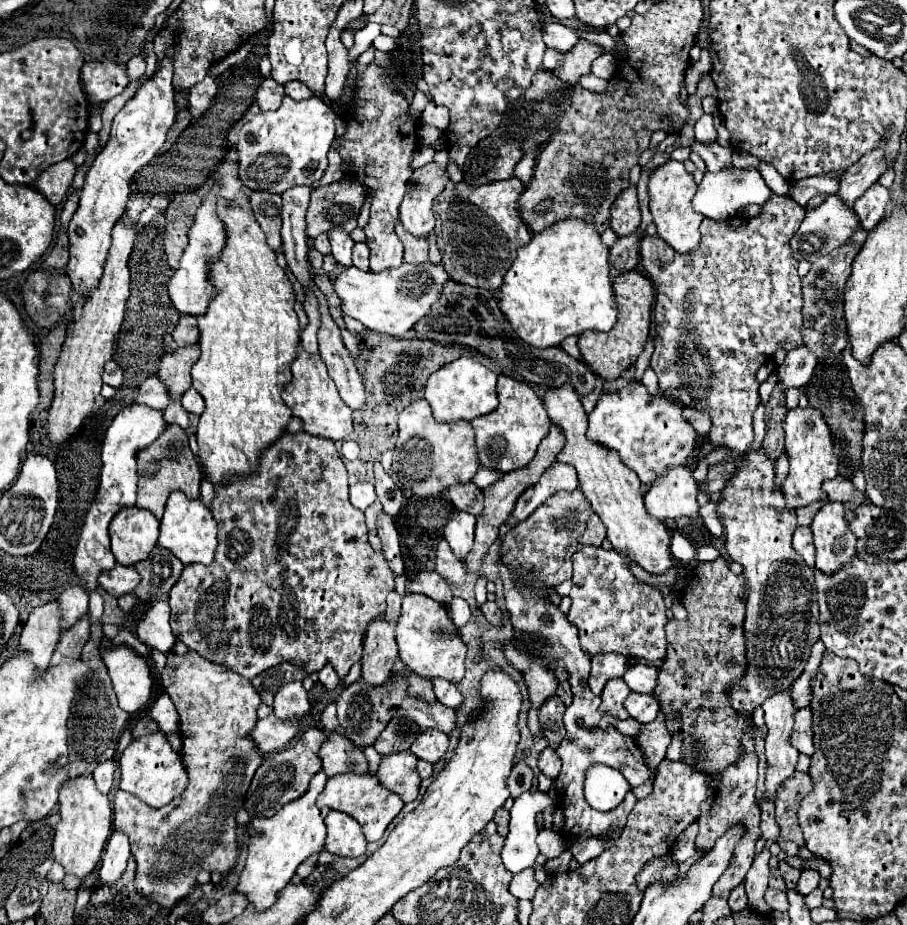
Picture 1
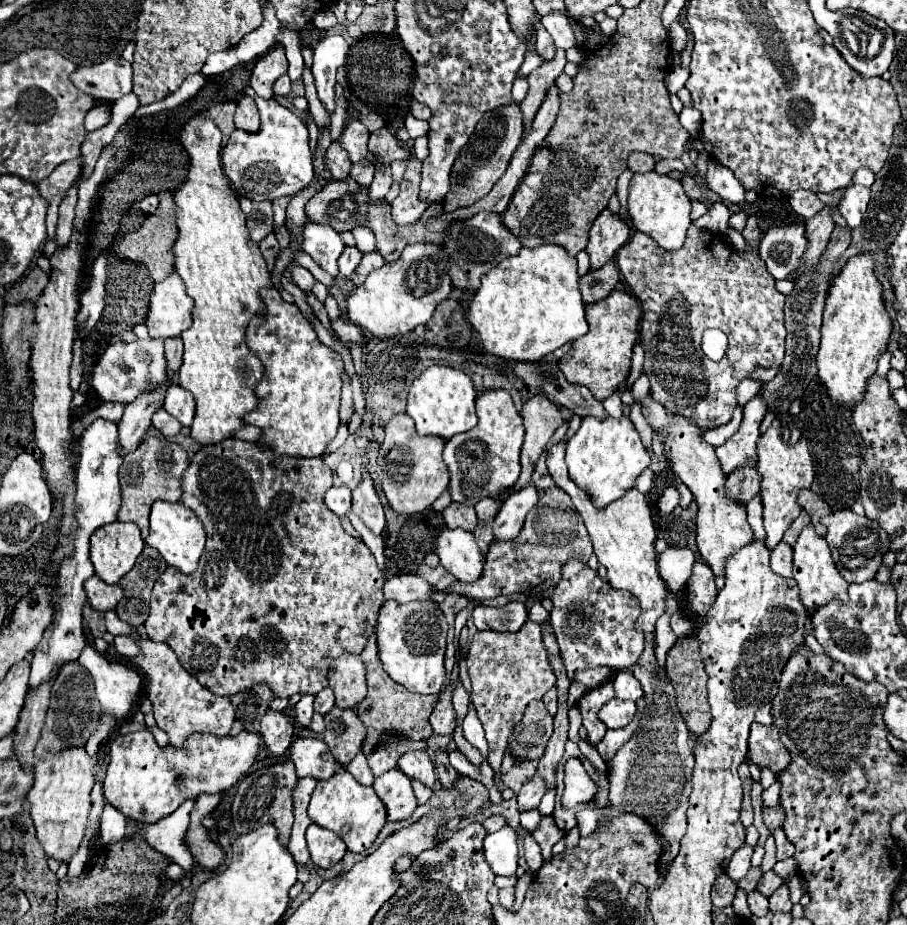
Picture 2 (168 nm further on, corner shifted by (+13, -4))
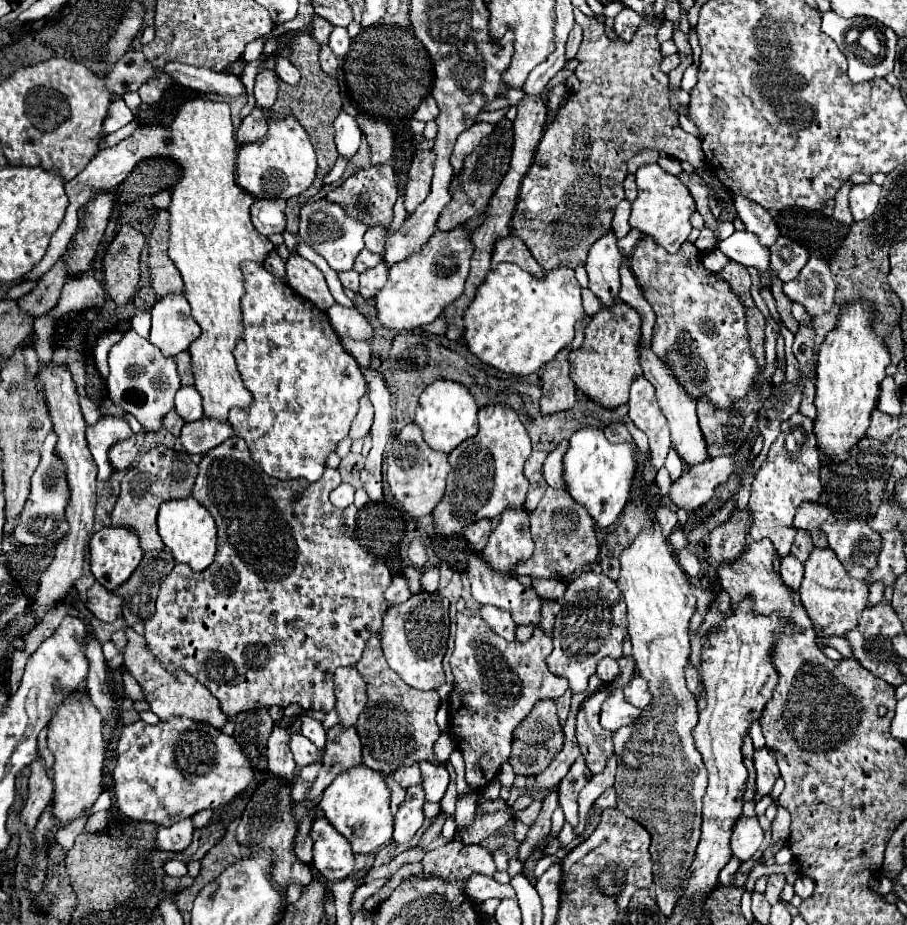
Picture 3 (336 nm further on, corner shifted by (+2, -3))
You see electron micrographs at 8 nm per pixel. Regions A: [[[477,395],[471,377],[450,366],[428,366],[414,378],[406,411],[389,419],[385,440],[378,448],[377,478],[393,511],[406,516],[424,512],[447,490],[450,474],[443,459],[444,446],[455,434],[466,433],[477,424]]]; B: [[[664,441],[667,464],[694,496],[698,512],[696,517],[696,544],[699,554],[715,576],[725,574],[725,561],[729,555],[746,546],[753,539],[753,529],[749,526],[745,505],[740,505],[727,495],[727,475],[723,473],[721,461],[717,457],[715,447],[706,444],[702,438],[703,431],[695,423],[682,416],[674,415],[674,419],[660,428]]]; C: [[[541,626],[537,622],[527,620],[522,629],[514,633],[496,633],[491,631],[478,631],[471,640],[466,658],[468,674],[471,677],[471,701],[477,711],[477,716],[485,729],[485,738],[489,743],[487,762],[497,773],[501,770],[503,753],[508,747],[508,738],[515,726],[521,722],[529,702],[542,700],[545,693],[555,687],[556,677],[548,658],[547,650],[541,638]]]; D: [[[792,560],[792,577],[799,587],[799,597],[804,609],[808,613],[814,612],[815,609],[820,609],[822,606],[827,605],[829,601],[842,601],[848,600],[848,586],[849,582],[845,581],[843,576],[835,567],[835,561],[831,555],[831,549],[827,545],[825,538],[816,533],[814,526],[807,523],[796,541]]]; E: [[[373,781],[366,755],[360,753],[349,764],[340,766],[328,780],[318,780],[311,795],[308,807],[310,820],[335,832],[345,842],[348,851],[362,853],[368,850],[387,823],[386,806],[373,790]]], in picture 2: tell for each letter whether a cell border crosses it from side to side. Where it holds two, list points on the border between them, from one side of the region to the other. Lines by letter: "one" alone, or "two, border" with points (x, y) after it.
A: two, border (406, 411), (413, 421), (415, 429), (421, 435), (431, 434), (440, 436), (445, 441)
B: one
C: one
D: one
E: two, border (344, 766), (361, 783), (371, 786)

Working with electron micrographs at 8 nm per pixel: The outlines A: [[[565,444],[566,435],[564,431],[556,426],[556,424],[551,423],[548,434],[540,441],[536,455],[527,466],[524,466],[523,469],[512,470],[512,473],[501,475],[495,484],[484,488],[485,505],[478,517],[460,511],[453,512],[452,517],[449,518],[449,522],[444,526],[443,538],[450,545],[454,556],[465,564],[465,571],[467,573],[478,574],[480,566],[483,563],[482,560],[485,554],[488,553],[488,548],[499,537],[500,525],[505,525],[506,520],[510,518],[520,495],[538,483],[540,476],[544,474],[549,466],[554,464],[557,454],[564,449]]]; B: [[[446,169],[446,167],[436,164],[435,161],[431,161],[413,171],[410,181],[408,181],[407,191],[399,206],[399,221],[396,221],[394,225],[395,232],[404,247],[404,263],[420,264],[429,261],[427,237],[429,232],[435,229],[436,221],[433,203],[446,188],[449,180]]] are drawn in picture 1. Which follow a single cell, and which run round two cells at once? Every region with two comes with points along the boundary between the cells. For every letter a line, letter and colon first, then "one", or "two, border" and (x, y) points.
A: two, border (477, 517), (472, 547), (463, 563)
B: two, border (398, 221), (409, 233), (426, 237)

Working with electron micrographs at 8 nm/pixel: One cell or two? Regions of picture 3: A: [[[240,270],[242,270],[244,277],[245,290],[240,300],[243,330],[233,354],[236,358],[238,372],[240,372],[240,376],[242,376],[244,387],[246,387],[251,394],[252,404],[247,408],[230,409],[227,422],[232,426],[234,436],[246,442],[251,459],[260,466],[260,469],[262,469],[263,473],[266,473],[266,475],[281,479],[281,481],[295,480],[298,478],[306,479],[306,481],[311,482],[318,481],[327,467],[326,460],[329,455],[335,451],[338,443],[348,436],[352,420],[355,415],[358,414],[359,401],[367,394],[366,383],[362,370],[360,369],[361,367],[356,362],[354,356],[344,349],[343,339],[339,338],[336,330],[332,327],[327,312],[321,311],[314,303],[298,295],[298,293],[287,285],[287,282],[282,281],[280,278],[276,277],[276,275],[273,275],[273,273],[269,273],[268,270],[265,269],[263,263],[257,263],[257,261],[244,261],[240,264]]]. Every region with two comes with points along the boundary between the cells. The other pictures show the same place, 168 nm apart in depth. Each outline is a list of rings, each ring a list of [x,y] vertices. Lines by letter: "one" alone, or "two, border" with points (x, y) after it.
A: one

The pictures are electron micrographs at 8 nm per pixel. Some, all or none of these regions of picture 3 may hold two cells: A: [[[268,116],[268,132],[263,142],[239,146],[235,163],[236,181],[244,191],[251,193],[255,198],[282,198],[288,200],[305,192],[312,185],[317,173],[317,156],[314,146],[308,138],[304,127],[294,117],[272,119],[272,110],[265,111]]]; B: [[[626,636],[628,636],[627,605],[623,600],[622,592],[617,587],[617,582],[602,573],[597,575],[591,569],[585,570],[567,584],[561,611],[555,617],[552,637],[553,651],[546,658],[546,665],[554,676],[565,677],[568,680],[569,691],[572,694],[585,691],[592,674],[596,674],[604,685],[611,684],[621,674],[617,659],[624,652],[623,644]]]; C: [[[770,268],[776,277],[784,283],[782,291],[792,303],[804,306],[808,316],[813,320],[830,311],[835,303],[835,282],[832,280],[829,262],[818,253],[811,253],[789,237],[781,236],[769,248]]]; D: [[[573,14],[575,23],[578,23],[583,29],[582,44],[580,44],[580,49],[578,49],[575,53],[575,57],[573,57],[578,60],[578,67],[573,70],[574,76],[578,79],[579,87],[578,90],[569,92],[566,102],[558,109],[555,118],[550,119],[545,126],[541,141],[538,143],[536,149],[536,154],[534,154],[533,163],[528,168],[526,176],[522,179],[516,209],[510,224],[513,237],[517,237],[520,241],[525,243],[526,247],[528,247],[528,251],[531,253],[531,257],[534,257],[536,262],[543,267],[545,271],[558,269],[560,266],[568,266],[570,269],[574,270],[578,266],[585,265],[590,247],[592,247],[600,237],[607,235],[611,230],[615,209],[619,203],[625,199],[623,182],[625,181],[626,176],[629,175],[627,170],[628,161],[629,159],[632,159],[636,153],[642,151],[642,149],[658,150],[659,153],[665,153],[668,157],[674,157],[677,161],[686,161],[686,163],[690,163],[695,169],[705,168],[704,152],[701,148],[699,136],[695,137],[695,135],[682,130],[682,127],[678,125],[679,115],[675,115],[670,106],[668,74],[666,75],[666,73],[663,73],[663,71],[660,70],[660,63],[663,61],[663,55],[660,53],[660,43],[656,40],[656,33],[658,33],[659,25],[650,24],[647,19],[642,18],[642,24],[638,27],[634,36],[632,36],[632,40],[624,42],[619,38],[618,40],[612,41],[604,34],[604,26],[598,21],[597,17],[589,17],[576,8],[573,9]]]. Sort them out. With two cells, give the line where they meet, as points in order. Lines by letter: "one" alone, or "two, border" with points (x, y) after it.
A: one
B: two, border (616, 660), (611, 656), (605, 656), (597, 663), (595, 673)
C: two, border (811, 254), (797, 275), (784, 283)
D: one

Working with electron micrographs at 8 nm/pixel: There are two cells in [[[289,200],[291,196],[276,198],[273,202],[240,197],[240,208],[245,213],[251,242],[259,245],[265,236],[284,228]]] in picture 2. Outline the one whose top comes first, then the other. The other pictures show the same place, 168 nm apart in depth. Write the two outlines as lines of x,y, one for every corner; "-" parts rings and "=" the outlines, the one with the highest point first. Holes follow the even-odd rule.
284,196
281,198
276,198
271,202
271,207
273,210
273,228
274,230
284,228
287,212
287,204
289,204
291,196
=
240,197
240,208
246,217
246,226
251,242
259,243
274,232
273,210
269,201
253,201

